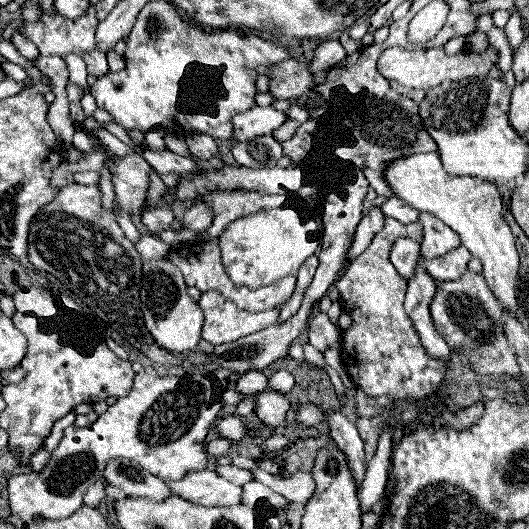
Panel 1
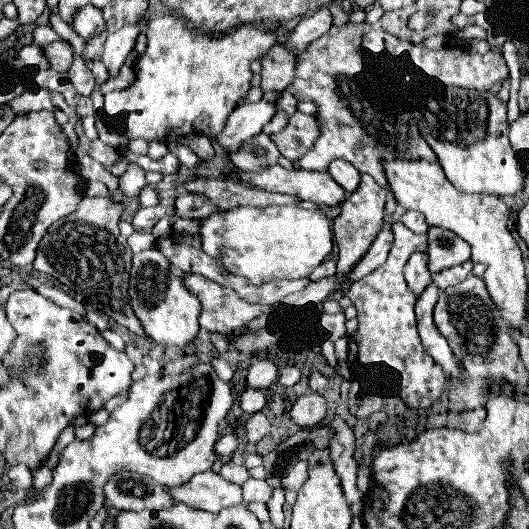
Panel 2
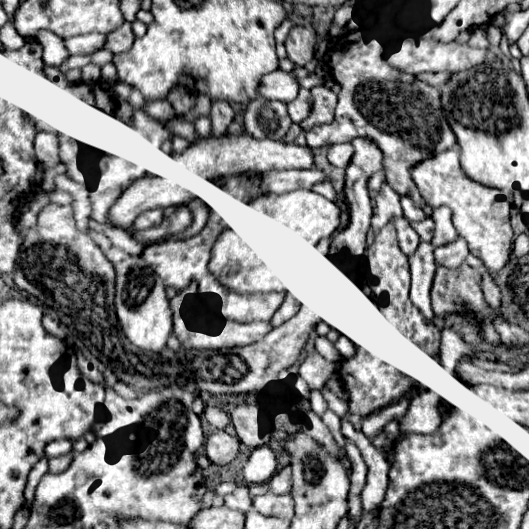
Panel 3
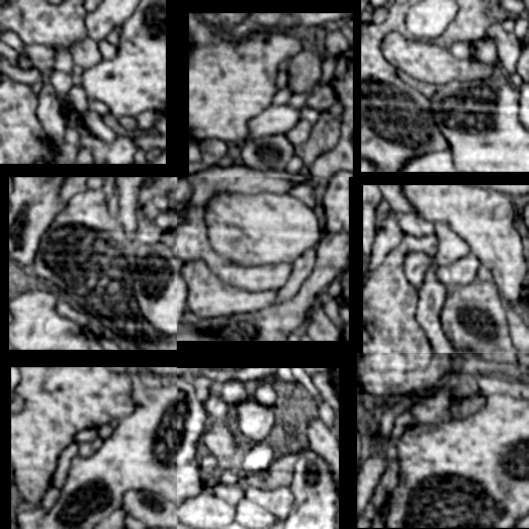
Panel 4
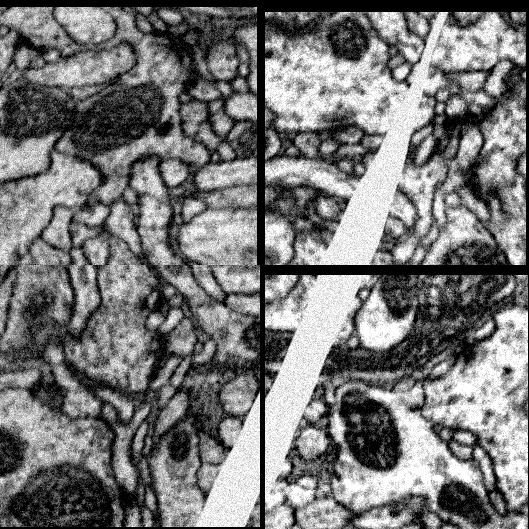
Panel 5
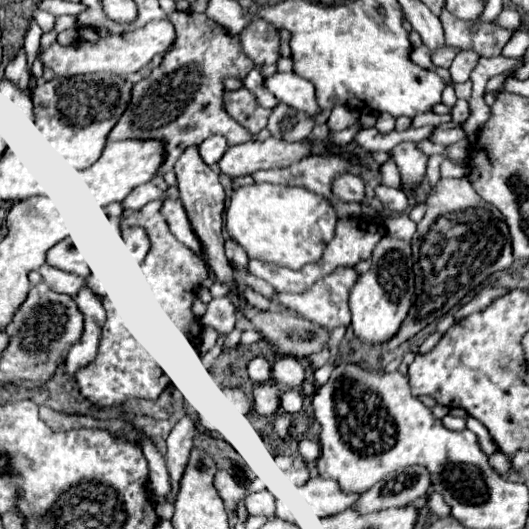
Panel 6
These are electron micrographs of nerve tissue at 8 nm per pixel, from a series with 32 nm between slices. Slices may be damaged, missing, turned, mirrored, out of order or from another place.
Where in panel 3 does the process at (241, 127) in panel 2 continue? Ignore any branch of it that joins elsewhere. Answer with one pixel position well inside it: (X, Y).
(283, 85)

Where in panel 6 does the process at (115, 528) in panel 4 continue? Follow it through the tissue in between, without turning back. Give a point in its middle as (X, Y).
(437, 505)

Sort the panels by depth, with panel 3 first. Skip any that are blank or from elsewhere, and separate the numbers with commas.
3, 5, 4, 1, 6, 2

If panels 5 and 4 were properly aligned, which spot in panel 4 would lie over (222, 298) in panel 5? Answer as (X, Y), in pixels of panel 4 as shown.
(283, 294)

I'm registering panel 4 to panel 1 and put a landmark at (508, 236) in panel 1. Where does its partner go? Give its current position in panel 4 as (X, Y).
(519, 244)

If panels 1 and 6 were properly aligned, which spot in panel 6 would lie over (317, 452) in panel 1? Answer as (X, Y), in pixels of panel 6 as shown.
(211, 451)

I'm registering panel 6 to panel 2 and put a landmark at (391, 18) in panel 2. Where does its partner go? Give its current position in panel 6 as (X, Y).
(146, 6)

